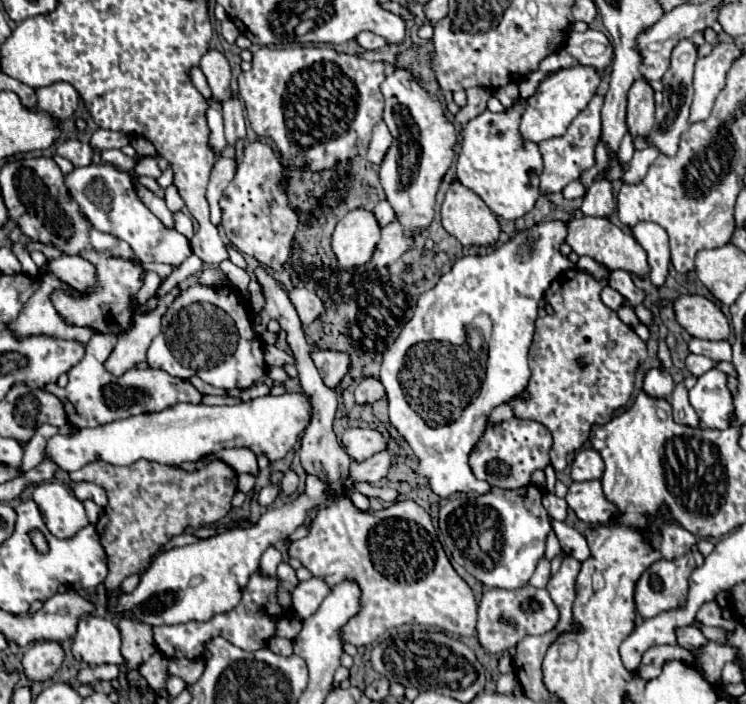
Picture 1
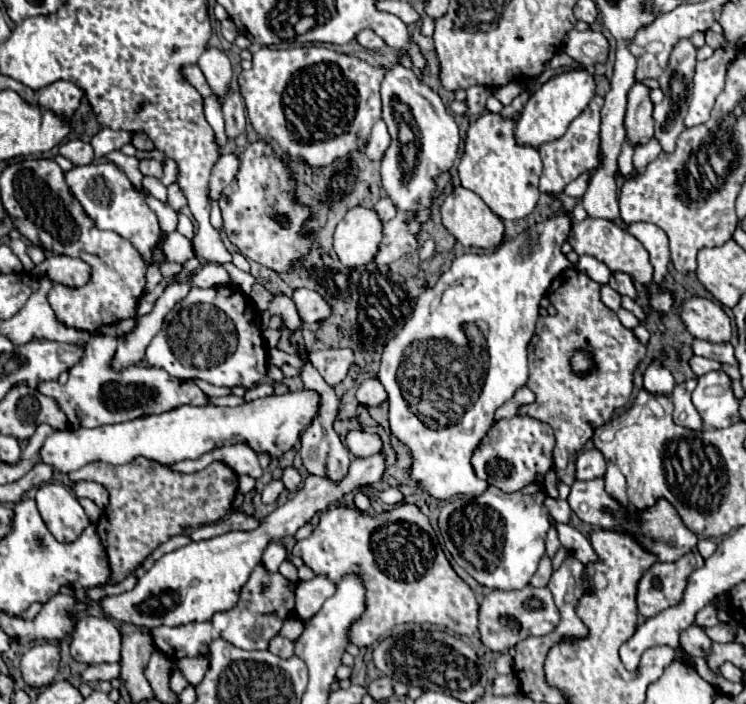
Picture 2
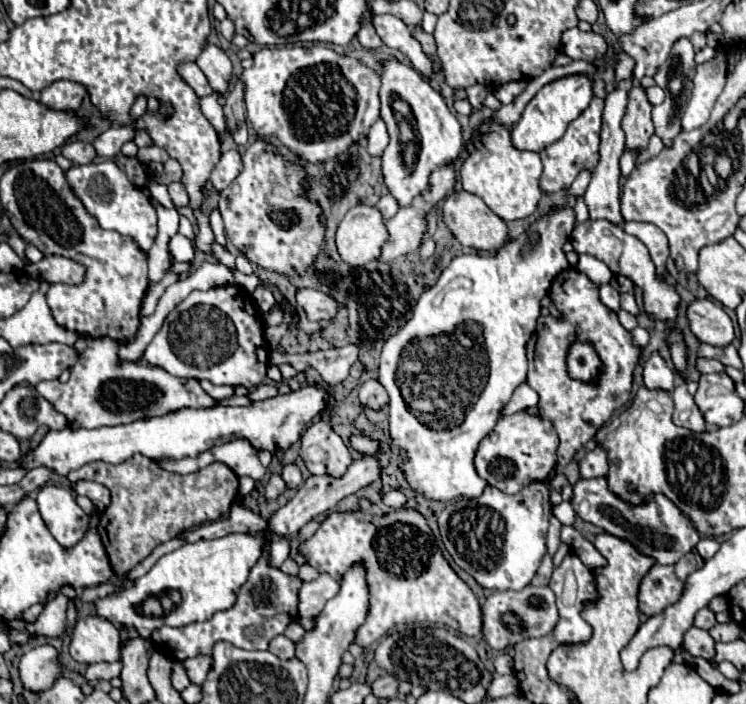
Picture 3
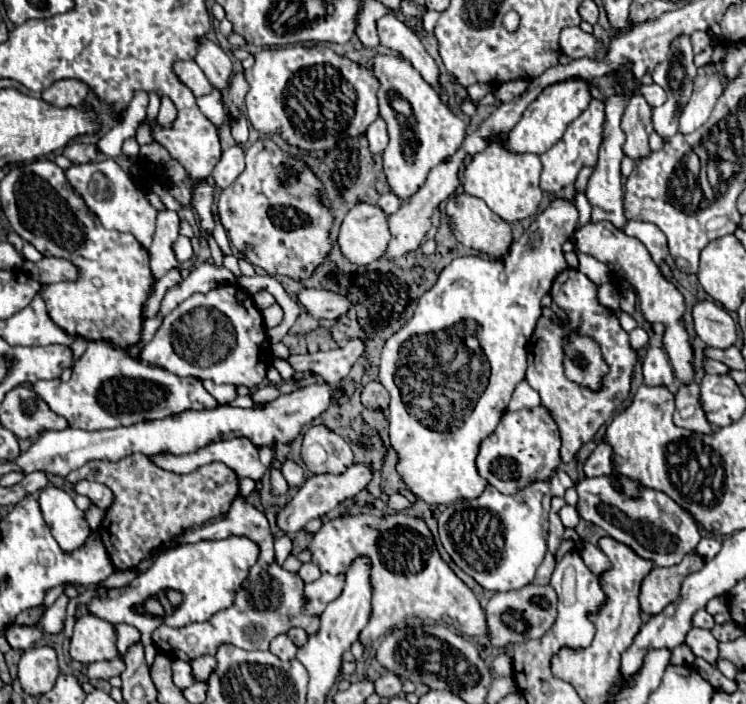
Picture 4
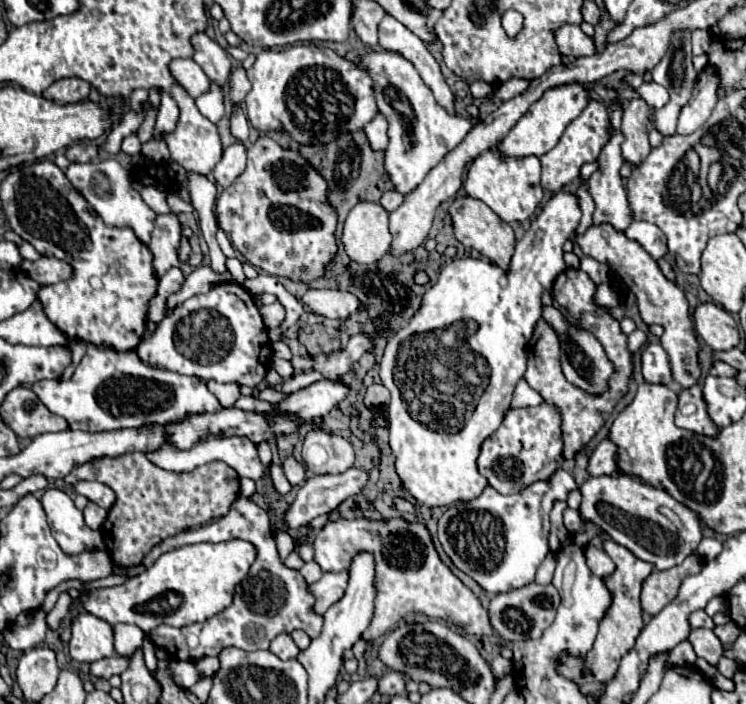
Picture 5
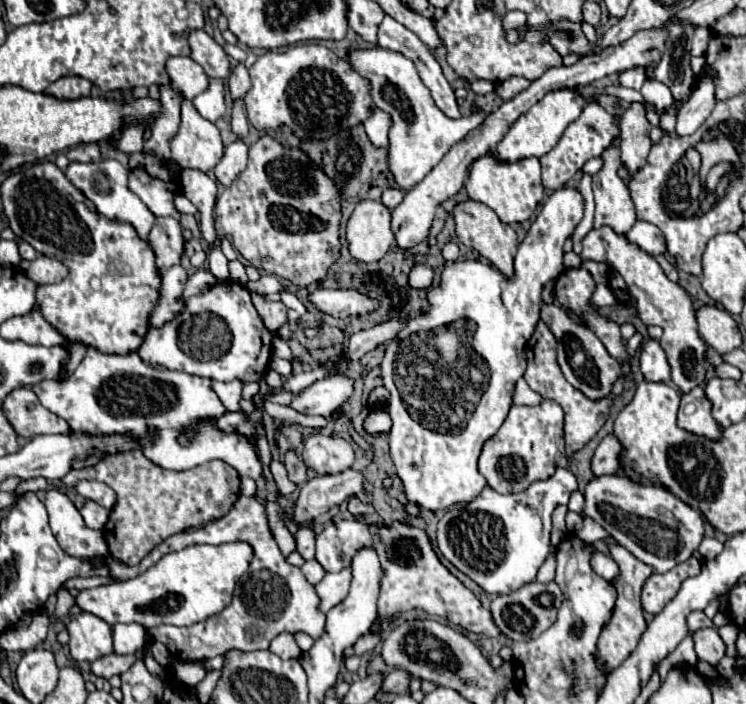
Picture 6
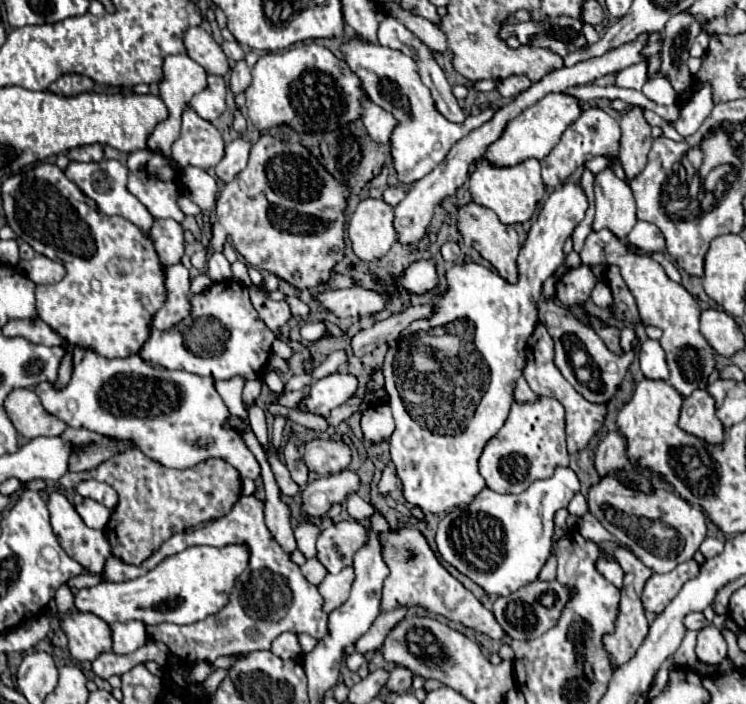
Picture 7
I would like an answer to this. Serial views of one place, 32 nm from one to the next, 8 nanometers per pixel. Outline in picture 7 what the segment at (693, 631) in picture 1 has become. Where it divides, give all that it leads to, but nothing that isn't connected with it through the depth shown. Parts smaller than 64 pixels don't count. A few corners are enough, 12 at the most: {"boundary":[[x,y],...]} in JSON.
{"boundary":[[718,628],[698,634],[696,654],[702,662],[720,664],[728,644]]}

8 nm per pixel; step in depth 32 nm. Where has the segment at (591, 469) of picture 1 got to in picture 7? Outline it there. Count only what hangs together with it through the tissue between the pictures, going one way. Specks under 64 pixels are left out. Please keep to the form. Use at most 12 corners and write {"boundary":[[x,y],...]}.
{"boundary":[[608,432],[596,450],[600,476],[628,464],[628,440]]}

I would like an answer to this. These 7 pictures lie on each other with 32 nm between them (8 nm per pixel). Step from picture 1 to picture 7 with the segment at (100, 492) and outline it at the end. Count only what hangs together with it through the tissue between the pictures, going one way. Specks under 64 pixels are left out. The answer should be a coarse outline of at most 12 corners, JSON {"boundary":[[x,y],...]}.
{"boundary":[[84,480],[76,492],[104,504],[118,504],[118,492],[106,482]]}

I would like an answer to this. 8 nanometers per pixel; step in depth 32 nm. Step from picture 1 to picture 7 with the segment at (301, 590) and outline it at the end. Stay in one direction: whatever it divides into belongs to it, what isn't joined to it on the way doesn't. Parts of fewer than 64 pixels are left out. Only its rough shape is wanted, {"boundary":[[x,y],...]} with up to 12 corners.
{"boundary":[[354,568],[326,574],[318,586],[326,612],[346,602],[354,584]]}

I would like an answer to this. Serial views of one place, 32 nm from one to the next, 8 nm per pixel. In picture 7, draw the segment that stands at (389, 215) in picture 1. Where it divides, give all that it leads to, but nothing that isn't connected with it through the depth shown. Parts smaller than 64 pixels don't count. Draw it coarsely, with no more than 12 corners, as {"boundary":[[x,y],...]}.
{"boundary":[[398,186],[384,190],[384,200],[396,206],[404,198],[404,190]]}

